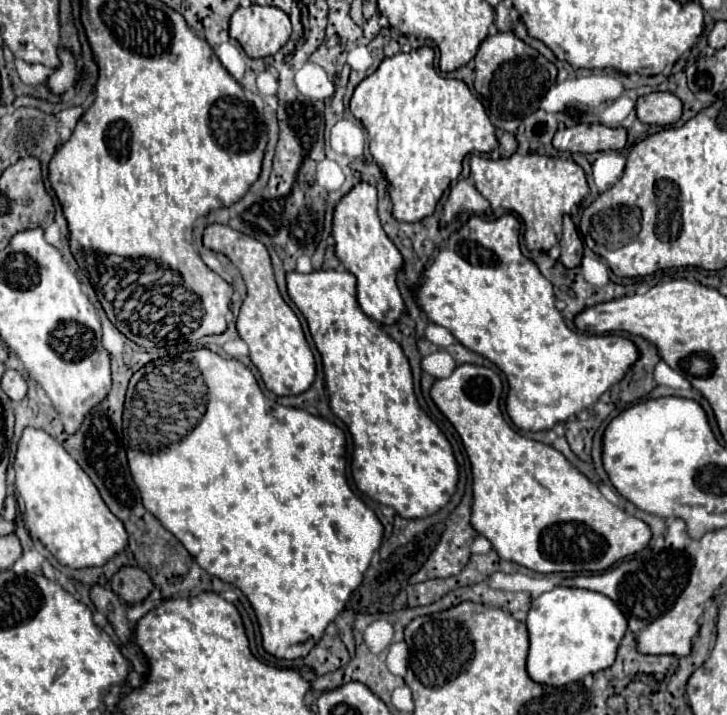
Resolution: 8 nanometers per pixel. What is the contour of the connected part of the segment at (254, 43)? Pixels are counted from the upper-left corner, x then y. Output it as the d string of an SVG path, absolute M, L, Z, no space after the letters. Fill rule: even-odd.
M238 7L230 19L230 37L236 39L248 57L274 55L286 45L292 33L290 19L278 7Z

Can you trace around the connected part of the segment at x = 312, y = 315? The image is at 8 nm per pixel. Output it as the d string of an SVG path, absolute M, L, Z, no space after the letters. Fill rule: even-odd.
M320 269L312 273L286 273L288 295L294 305L302 311L308 321L310 335L324 363L324 381L330 399L332 413L348 427L354 449L352 449L352 477L356 487L374 499L376 503L392 507L406 519L428 517L446 505L456 491L458 465L452 455L452 447L438 425L420 409L414 389L412 371L402 347L384 333L384 329L372 321L356 301L356 277L350 271Z

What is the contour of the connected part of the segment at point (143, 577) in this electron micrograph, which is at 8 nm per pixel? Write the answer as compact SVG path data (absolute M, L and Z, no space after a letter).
M124 565L120 567L114 577L110 579L110 587L114 593L118 593L128 605L136 605L140 603L150 591L152 591L152 583L146 571L142 571L140 567L132 567L132 565Z

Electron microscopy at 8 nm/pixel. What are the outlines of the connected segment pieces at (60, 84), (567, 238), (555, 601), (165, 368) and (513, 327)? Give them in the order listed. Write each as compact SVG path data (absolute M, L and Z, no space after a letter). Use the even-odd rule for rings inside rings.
M70 51L60 53L60 67L48 77L48 85L54 93L64 93L76 79L76 61Z
M566 215L564 217L564 229L562 229L562 239L560 239L560 261L564 263L564 267L578 267L582 261L582 239L576 231L576 225L572 223L572 219Z
M554 587L532 599L526 627L530 635L528 675L540 685L562 687L590 673L608 669L614 663L616 649L626 633L626 617L616 603L602 593Z
M202 347L196 351L184 351L178 357L156 359L142 369L138 369L128 385L124 403L124 445L128 455L128 467L138 485L142 505L186 547L186 551L196 559L196 563L210 575L238 587L258 617L262 647L278 659L298 659L306 657L310 649L322 639L324 629L336 615L344 609L350 593L362 583L362 575L370 565L374 551L382 541L382 523L362 499L354 495L346 481L346 439L344 433L330 421L324 421L304 409L284 407L268 401L260 391L252 371L244 367L238 359L224 359L218 353Z
M510 213L494 221L470 217L458 231L450 233L444 247L438 249L438 255L422 271L422 279L412 293L432 323L446 327L464 347L490 359L506 375L506 411L512 423L518 429L542 431L596 403L608 387L624 377L628 367L638 359L638 349L630 339L620 335L578 335L570 331L554 305L552 283L520 253L518 235L520 223Z

